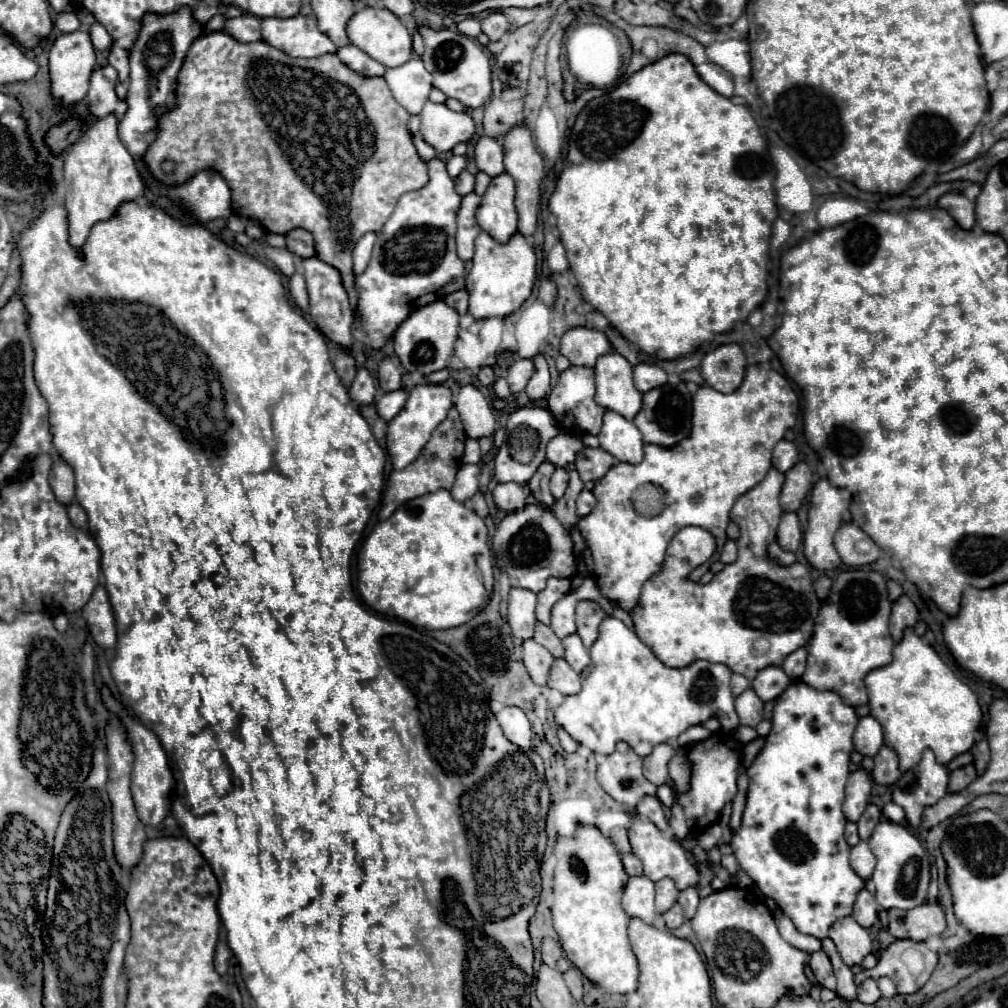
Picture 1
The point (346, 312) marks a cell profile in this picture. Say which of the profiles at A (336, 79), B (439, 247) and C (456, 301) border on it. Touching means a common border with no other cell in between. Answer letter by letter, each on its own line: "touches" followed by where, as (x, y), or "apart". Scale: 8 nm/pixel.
A: touches (342, 278)
B: touches (351, 326)
C: apart

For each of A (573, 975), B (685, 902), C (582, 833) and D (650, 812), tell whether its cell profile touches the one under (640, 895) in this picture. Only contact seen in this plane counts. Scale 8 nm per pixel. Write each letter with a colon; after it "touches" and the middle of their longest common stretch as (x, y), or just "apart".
A: apart
B: apart
C: touches (621, 899)
D: apart

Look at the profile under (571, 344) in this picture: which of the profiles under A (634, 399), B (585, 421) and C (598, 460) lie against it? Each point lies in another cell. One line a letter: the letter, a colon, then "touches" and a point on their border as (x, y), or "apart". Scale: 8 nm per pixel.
A: touches (600, 356)
B: touches (581, 366)
C: apart

